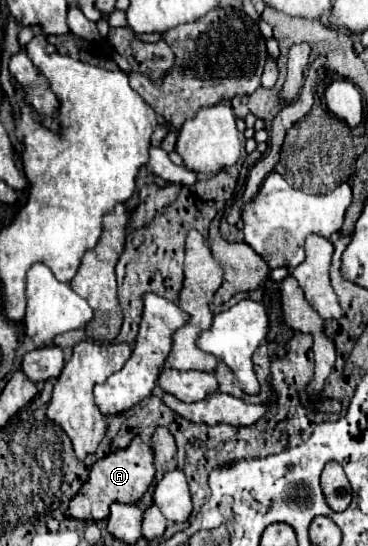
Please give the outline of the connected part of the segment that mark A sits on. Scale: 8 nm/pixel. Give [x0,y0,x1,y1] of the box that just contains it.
[69,437,155,521]

